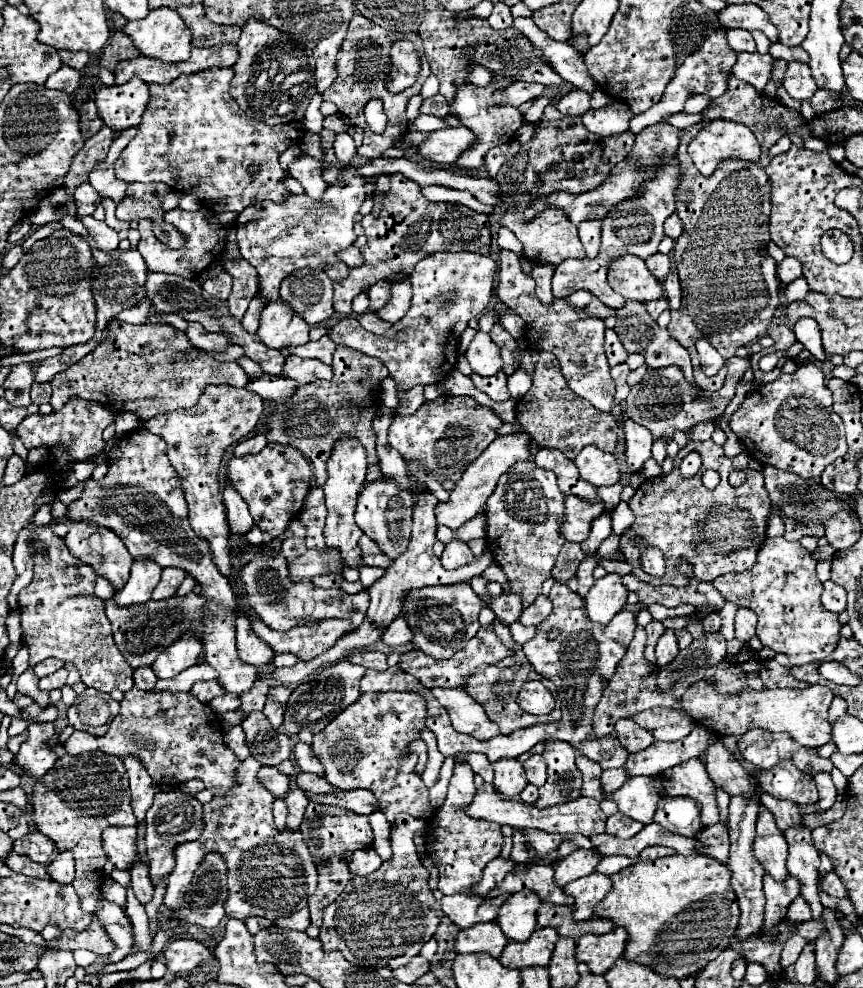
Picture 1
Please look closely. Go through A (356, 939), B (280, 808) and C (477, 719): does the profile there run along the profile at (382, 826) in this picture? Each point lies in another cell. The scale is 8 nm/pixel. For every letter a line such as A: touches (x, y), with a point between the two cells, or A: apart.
A: touches (390, 845)
B: apart
C: apart

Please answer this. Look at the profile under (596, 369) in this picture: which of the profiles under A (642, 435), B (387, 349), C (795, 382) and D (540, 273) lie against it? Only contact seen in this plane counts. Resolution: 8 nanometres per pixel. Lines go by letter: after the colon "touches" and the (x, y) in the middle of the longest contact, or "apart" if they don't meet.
A: apart
B: touches (497, 277)
C: apart
D: touches (548, 306)

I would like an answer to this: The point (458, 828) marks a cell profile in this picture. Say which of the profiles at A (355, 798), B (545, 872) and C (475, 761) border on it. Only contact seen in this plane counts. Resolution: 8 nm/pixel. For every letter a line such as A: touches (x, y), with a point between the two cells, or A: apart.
A: apart
B: apart
C: touches (467, 764)

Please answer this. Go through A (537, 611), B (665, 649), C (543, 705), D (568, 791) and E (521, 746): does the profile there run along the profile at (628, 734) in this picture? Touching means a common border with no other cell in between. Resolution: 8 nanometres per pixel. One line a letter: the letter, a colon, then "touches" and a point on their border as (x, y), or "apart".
A: apart
B: apart
C: apart
D: apart
E: touches (621, 745)

